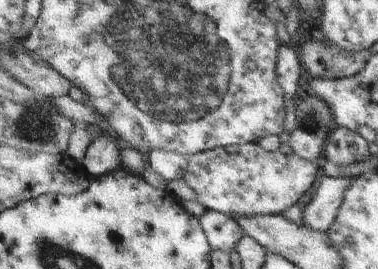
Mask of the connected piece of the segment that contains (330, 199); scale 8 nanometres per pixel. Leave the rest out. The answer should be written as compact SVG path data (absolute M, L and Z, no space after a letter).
M322 175L317 191L302 210L302 219L310 230L327 233L336 222L345 192L352 186L352 178L329 178Z

